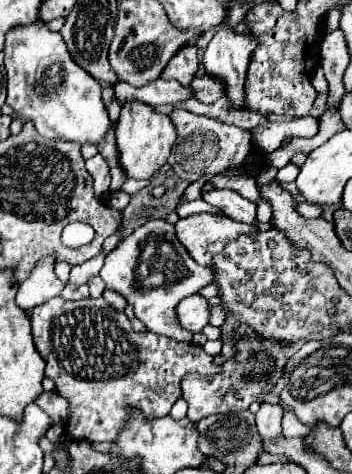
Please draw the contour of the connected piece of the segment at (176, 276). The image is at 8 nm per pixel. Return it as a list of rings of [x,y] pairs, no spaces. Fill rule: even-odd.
[[[150,219],[144,225],[140,225],[132,235],[122,239],[104,259],[104,267],[100,269],[100,277],[106,283],[108,289],[120,293],[132,307],[136,317],[154,333],[172,337],[176,341],[192,341],[192,333],[186,331],[178,323],[176,307],[178,303],[204,289],[212,283],[214,273],[208,267],[200,267],[186,251],[186,247],[176,239],[176,229],[172,223],[164,219]],[[150,239],[152,243],[152,255],[158,255],[160,265],[158,271],[148,271],[148,277],[136,279],[136,267],[138,267],[138,255],[140,255],[140,241]]]

